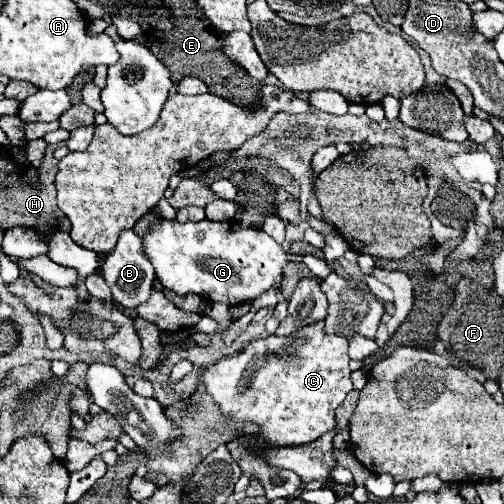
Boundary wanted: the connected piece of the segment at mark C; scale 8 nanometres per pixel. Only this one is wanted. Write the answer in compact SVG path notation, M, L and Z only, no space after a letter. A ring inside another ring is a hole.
M320 320L320 322L308 324L306 328L300 328L300 330L294 332L292 336L268 336L266 340L254 340L254 342L250 342L242 352L238 352L238 354L234 354L234 356L226 356L226 358L222 358L220 362L204 368L204 370L202 370L202 382L204 382L206 390L208 390L208 394L212 396L212 400L218 404L218 408L220 408L220 412L222 412L222 416L224 416L226 420L230 420L230 422L234 422L234 424L238 424L238 426L258 424L258 432L256 432L254 436L259 436L257 438L260 441L264 441L267 446L300 446L300 444L310 444L310 442L314 442L318 436L334 430L334 426L336 426L336 418L334 418L334 416L336 416L336 408L344 402L344 398L348 396L348 392L354 390L352 380L350 380L348 362L350 362L350 358L348 358L348 340L346 340L344 336L330 336L330 334L326 334L326 332L324 332L324 320Z

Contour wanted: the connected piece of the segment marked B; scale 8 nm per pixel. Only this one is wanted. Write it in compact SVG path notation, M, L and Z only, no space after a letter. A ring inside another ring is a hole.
M128 228L126 232L122 232L114 252L106 254L102 264L102 278L110 286L112 298L124 308L132 310L144 300L148 300L152 290L152 280L154 280L154 266L150 264L150 260L146 260L146 254L142 252L142 236L134 228Z

